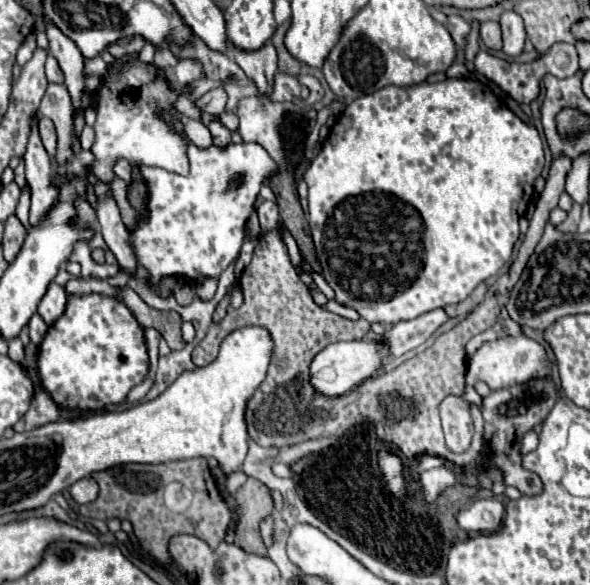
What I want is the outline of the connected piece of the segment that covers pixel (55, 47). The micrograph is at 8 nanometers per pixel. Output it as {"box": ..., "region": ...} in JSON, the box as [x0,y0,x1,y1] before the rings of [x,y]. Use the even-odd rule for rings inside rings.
{"box":[46,26,86,138],"region":[[[48,26],[46,36],[50,40],[50,54],[58,60],[62,72],[64,72],[64,86],[68,88],[70,100],[72,100],[72,110],[74,110],[74,132],[76,138],[80,138],[82,128],[86,126],[84,122],[84,106],[82,106],[82,96],[86,88],[86,74],[84,74],[84,58],[78,50],[78,46],[66,38],[56,26]]]}

